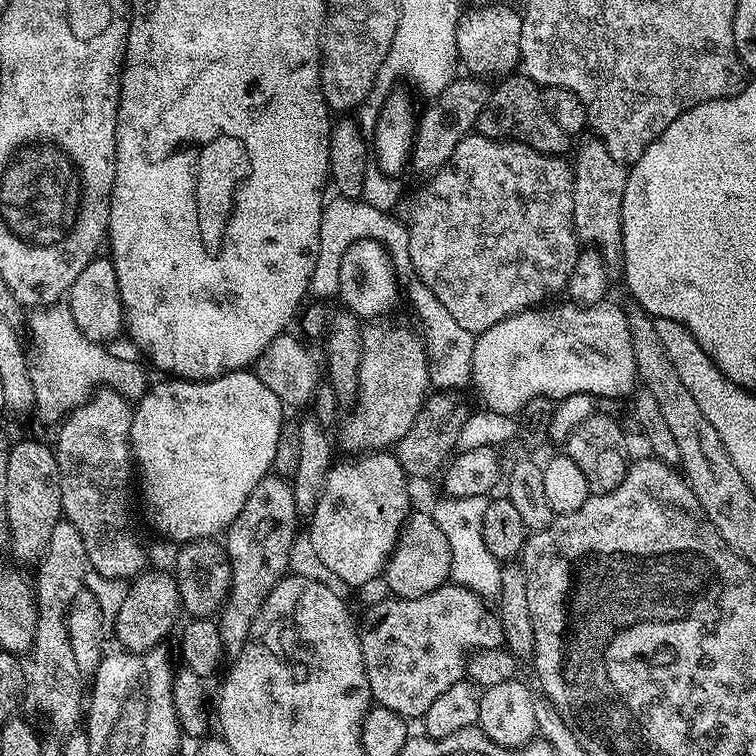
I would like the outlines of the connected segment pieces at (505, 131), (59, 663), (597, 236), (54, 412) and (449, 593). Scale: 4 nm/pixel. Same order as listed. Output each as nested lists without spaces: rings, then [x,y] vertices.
[[[523,74],[509,75],[501,84],[504,85],[500,89],[498,87],[495,89],[492,99],[486,102],[486,106],[478,114],[475,131],[492,140],[519,140],[521,144],[539,152],[545,152],[548,156],[564,156],[567,153],[568,144],[570,148],[570,137],[562,130],[562,126],[558,126],[558,122],[554,122],[554,118],[550,118],[544,105],[541,85],[535,84],[531,78]]]
[[[62,518],[58,526],[54,526],[50,546],[46,546],[46,554],[38,561],[36,570],[36,623],[24,670],[26,700],[44,715],[44,724],[54,735],[66,738],[81,727],[82,713],[86,708],[86,676],[78,670],[74,646],[70,646],[68,611],[81,595],[84,575],[90,570],[90,565],[82,534],[78,534],[73,524]]]
[[[588,134],[580,142],[572,164],[576,235],[581,241],[589,240],[592,243],[589,245],[599,246],[605,253],[619,253],[622,248],[622,194],[626,194],[628,168],[610,155],[599,136]]]
[[[57,302],[31,309],[26,328],[32,331],[32,344],[36,347],[36,360],[34,356],[30,364],[36,395],[35,409],[44,420],[59,421],[103,388],[117,392],[129,402],[135,402],[142,399],[150,387],[150,379],[144,373],[145,365],[140,365],[136,360],[119,360],[111,352],[111,347],[94,344],[90,338],[86,338],[86,334],[78,330],[78,322],[74,322],[74,314],[67,303]]]
[[[449,582],[438,590],[422,598],[402,600],[387,598],[380,600],[364,616],[364,628],[359,629],[362,662],[366,670],[368,685],[373,701],[386,710],[405,718],[423,718],[430,705],[450,686],[454,686],[466,676],[466,653],[477,647],[478,641],[484,642],[488,632],[484,627],[490,622],[490,612],[480,612],[485,601],[477,593],[465,588],[463,584]]]

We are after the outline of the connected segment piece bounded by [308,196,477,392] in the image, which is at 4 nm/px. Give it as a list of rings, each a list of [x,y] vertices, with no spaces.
[[[335,197],[336,200],[330,200],[323,210],[322,221],[319,223],[319,252],[318,259],[315,262],[315,268],[311,275],[310,286],[308,287],[308,296],[318,300],[328,300],[336,295],[339,295],[341,284],[341,260],[344,257],[346,250],[356,240],[376,240],[385,249],[387,249],[389,256],[392,259],[393,268],[397,272],[397,277],[404,281],[409,278],[406,284],[406,294],[408,300],[418,316],[420,326],[424,329],[422,331],[422,339],[424,342],[424,350],[427,354],[427,374],[429,385],[438,392],[459,392],[458,390],[467,388],[471,385],[472,377],[472,358],[474,354],[475,342],[477,337],[475,333],[463,329],[461,325],[449,313],[446,306],[433,293],[430,288],[422,283],[420,279],[413,275],[412,263],[410,262],[409,250],[409,232],[407,225],[400,219],[395,217],[393,213],[378,210],[377,207],[370,206],[369,203],[363,200],[346,199],[344,197]]]

